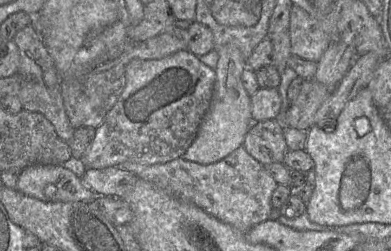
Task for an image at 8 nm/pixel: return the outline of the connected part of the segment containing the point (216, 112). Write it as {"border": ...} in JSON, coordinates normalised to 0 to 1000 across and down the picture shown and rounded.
{"border":[[[596,175],[563,187],[558,211],[537,426],[509,502],[496,566],[468,618],[473,633],[509,653],[555,645],[619,582],[632,526],[655,490],[645,470],[642,386],[619,331],[619,291],[634,263],[634,235]]]}

